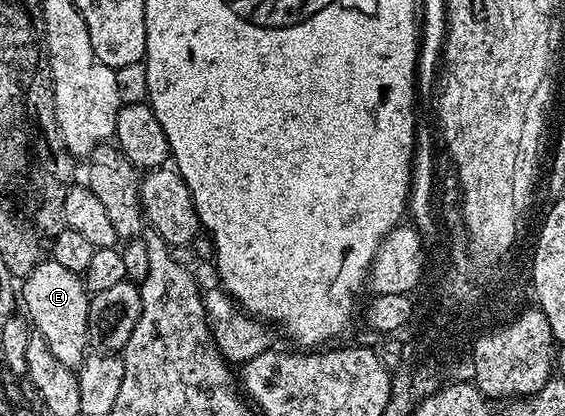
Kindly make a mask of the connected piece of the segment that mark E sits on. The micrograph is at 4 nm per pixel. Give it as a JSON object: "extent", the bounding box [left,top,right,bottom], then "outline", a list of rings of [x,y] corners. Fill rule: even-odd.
{"extent":[21,259,89,370],"outline":[[[44,259],[22,282],[21,305],[27,308],[25,313],[33,326],[34,332],[40,333],[45,339],[49,351],[53,351],[53,355],[57,355],[57,359],[61,359],[61,363],[65,363],[65,367],[78,370],[79,366],[83,364],[84,357],[89,352],[89,338],[87,335],[87,328],[89,327],[89,294],[86,287],[83,286],[82,276],[61,267],[61,263]]]}

